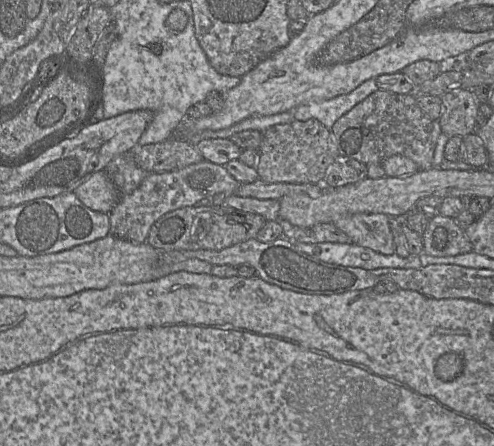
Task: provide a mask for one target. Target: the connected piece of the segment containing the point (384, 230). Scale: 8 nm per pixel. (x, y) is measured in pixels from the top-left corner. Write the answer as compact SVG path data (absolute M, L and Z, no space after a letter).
M358 213L341 216L334 226L348 235L353 244L383 255L395 253L391 217L381 213Z

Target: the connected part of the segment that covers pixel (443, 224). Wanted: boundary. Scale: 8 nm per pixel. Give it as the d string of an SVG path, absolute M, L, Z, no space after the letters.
M436 215L430 218L422 234L424 253L430 256L454 256L472 252L465 231L453 218Z

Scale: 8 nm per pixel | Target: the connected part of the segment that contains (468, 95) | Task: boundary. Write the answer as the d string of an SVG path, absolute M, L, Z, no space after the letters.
M457 90L441 97L442 113L438 120L443 134L465 137L477 129L478 104L472 91Z

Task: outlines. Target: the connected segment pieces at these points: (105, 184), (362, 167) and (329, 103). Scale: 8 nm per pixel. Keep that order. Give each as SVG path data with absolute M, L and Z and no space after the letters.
M105 170L91 174L73 192L89 209L103 213L109 213L121 197Z
M337 156L328 166L323 184L338 188L367 178L367 165L357 160Z
M375 79L366 80L348 94L300 104L292 111L293 119L297 121L316 119L326 128L331 129L342 115L377 90Z

